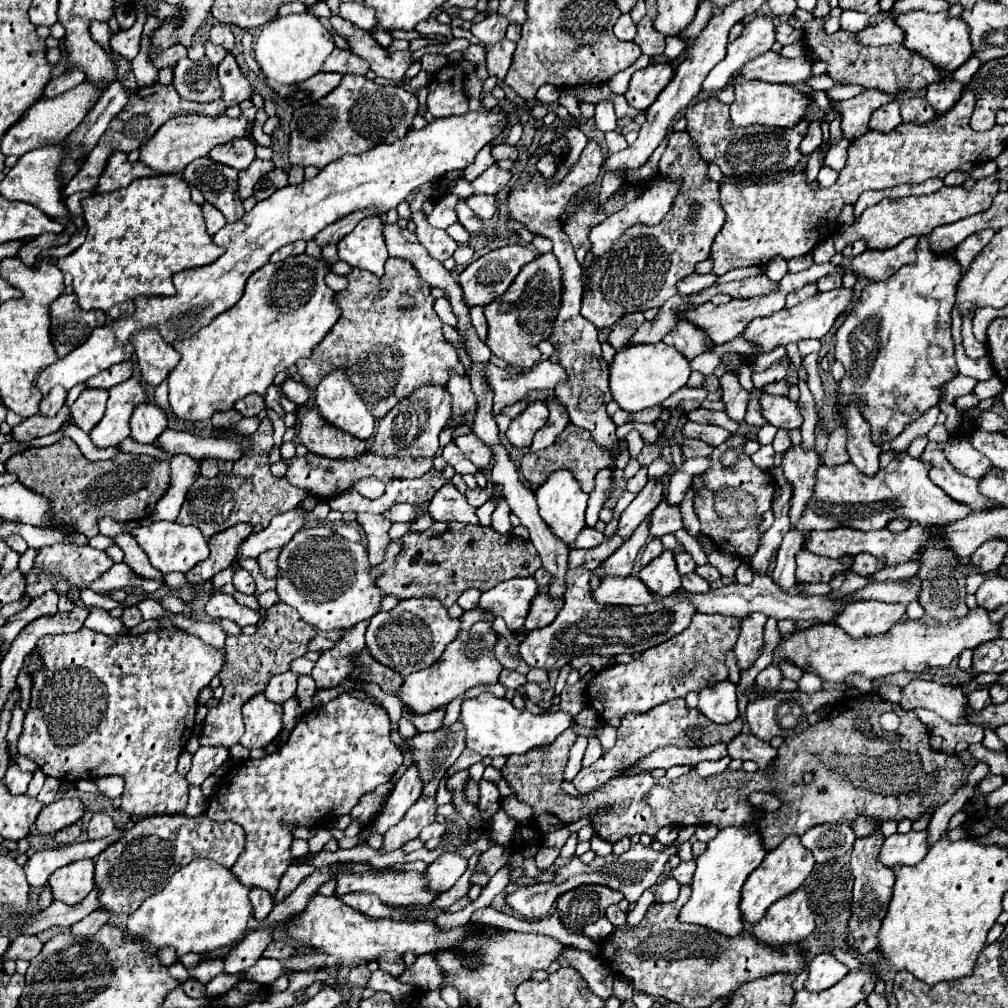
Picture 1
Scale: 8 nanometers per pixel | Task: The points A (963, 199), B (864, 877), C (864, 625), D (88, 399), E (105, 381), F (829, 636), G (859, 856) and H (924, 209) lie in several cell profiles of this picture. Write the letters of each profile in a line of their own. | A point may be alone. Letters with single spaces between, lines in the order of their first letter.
A H
B G
C
D
E
F

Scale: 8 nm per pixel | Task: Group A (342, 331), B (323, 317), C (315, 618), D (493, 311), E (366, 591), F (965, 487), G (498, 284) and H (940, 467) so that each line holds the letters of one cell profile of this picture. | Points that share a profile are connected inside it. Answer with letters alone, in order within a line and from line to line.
A
B
C E
D
F H
G

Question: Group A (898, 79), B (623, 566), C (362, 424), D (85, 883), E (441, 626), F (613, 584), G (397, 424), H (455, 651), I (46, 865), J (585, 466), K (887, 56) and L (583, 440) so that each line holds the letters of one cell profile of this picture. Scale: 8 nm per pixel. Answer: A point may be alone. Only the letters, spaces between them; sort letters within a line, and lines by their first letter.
A K
B
C
D
E
F
G
H
I
J L

